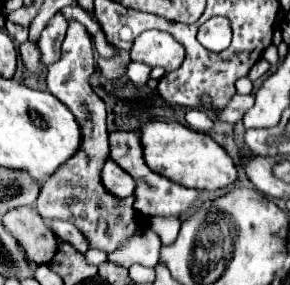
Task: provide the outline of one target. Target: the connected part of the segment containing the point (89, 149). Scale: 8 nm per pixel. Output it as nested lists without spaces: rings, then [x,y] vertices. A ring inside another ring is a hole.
[[[70,22],[66,40],[62,42],[60,60],[48,64],[48,92],[54,94],[76,118],[82,142],[78,152],[62,164],[44,184],[36,200],[36,208],[44,220],[66,220],[72,222],[88,240],[92,248],[114,252],[128,236],[142,230],[144,224],[138,222],[138,214],[130,200],[114,200],[104,192],[100,184],[100,168],[108,158],[108,132],[106,132],[106,106],[90,86],[90,76],[94,72],[94,50],[86,28],[78,22]]]

